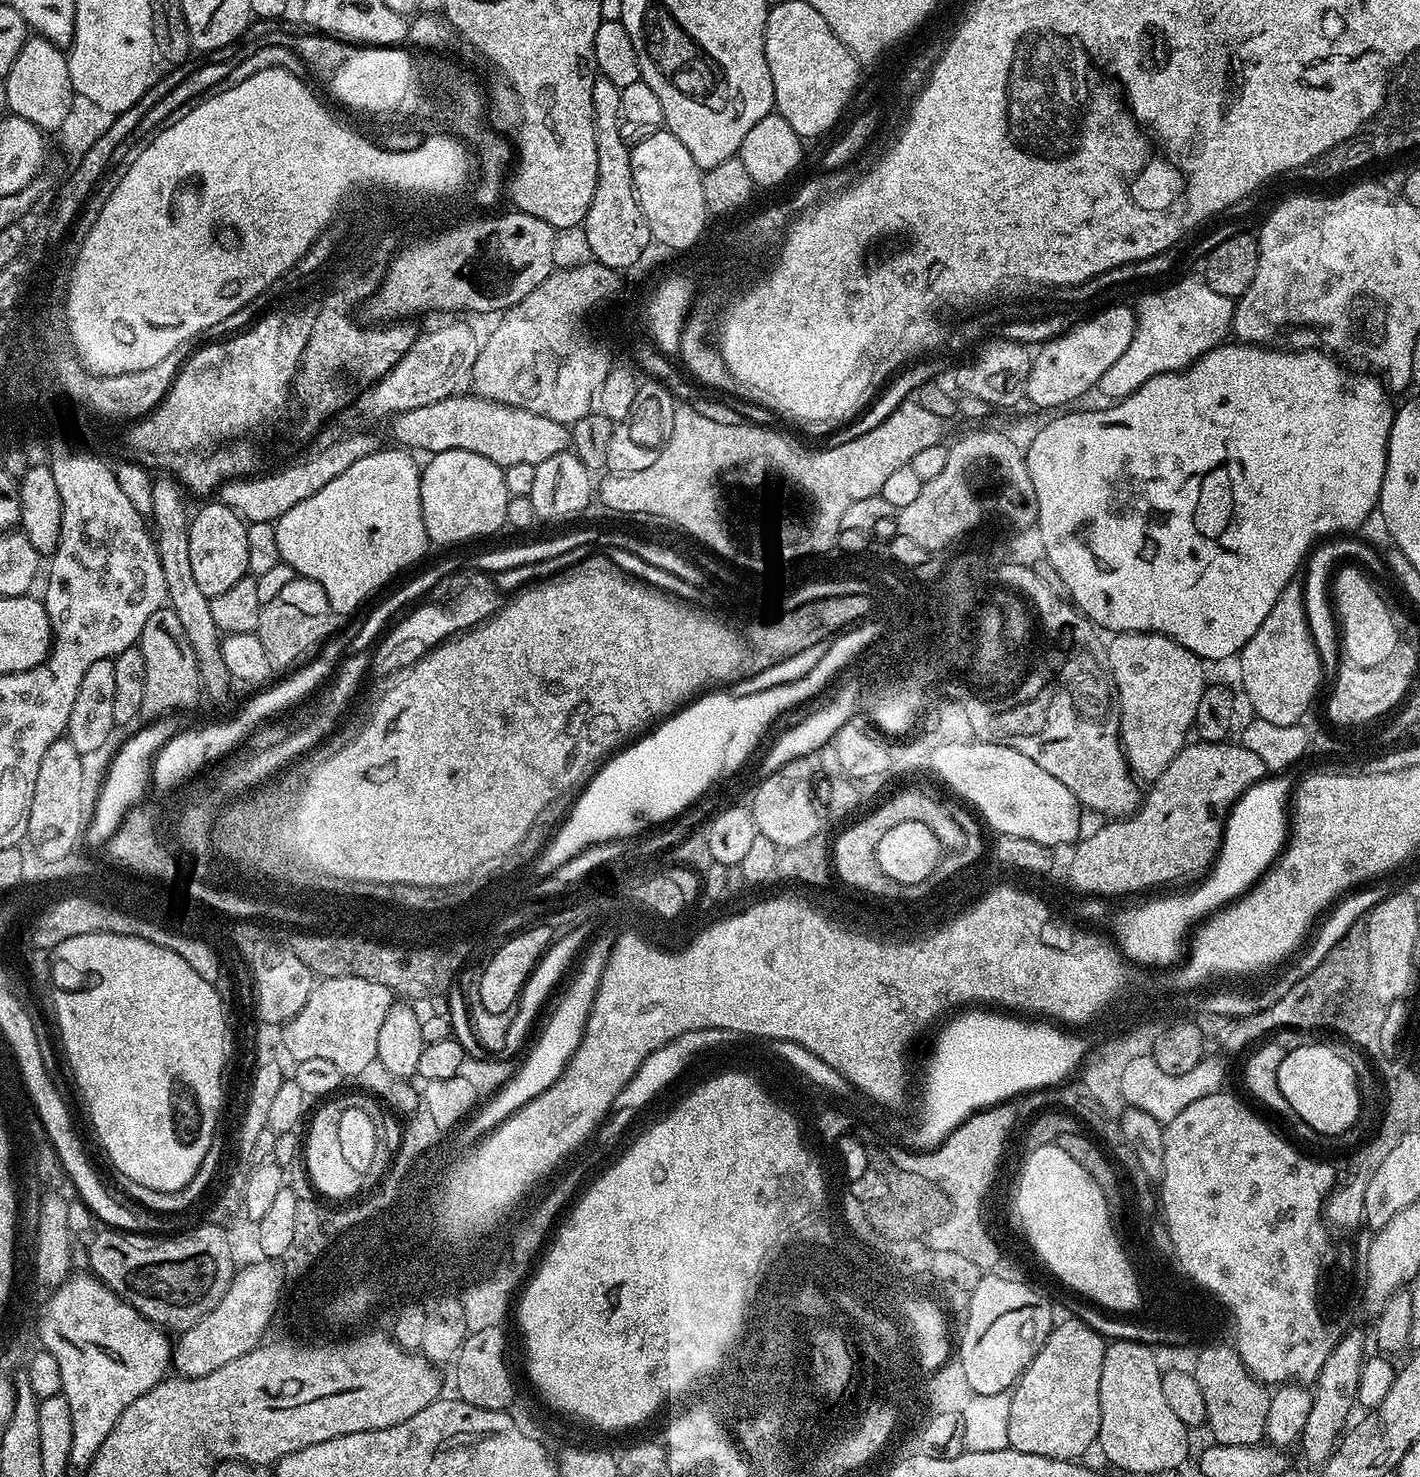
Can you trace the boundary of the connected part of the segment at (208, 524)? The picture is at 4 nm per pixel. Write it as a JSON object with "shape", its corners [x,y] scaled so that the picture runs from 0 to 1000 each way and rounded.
{"shape":[[[154,340],[146,341],[144,344],[137,345],[132,355],[134,364],[134,384],[139,394],[142,402],[148,405],[157,402],[165,397],[171,390],[175,389],[176,377],[173,370],[173,359],[175,355],[166,347]]]}

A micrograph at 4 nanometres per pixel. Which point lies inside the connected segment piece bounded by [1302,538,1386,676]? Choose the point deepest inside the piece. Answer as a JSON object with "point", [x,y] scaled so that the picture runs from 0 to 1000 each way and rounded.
{"point":[932,425]}

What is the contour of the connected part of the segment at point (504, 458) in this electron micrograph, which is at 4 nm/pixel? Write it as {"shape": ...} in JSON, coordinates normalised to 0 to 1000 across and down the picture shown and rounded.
{"shape":[[[320,267],[305,274],[277,281],[275,284],[276,295],[279,297],[277,299],[287,305],[299,303],[301,307],[314,305],[331,305],[331,307],[339,307],[339,310],[345,310],[345,313],[354,318],[367,313],[381,314],[385,313],[385,310],[390,310],[390,307],[401,305],[401,288],[335,267],[329,267]]]}

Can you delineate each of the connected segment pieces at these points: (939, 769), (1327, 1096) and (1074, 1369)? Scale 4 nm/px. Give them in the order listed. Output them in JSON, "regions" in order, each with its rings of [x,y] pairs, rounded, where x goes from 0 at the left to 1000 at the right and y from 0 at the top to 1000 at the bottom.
{"regions":[[[[685,502],[680,506],[661,508],[659,513],[659,521],[656,525],[668,531],[677,541],[682,542],[699,561],[699,564],[725,567],[742,575],[746,575],[746,571],[755,573],[758,571],[761,565],[761,545],[745,527],[737,524],[737,521],[725,516],[723,510],[717,510],[717,508],[708,505]]],[[[915,707],[908,709],[906,716],[899,725],[900,730],[900,738],[903,738],[903,743],[908,746],[911,750],[911,754],[917,760],[924,764],[925,767],[932,769],[944,769],[949,764],[952,764],[955,761],[955,758],[959,752],[959,744],[958,743],[957,733],[955,731],[955,724],[952,723],[950,719],[944,715],[941,710],[938,710],[935,707]]],[[[749,894],[743,897],[741,903],[737,906],[737,909],[730,915],[728,920],[724,923],[724,926],[718,931],[718,934],[715,935],[712,940],[711,944],[711,974],[710,974],[710,980],[717,982],[720,984],[731,984],[737,987],[742,987],[743,988],[754,988],[757,989],[761,985],[765,982],[766,980],[773,977],[775,971],[775,947],[773,947],[773,938],[776,936],[776,919],[779,907],[777,907],[770,900],[766,896],[763,896],[761,894]]]]}

